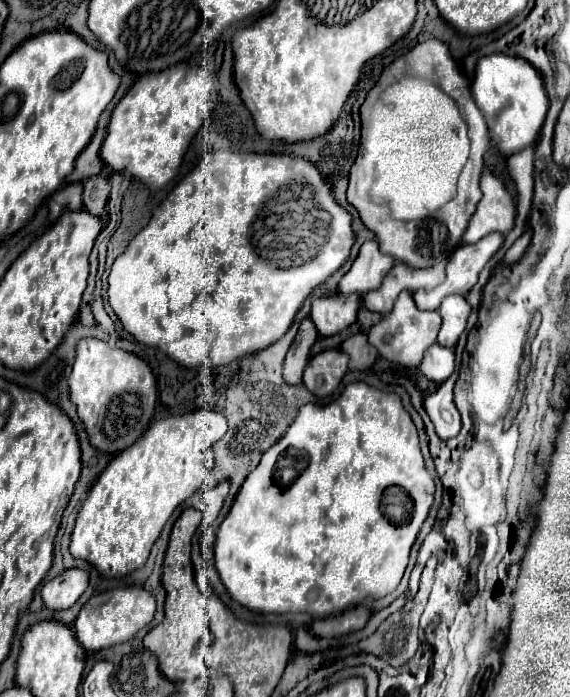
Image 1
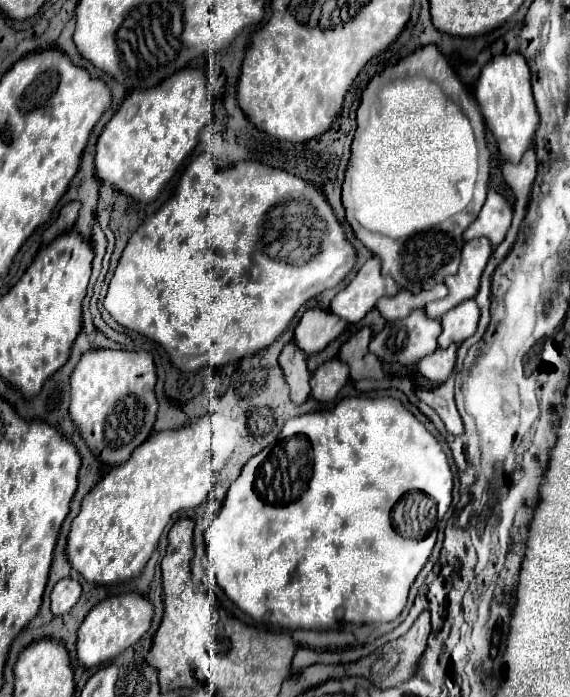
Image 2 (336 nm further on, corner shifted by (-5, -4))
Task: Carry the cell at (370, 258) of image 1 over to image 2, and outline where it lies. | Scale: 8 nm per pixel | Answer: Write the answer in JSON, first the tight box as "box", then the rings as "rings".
{"box":[331,257,399,323],"rings":[[[371,257],[357,271],[353,281],[335,295],[331,301],[331,311],[349,323],[357,323],[375,307],[377,299],[395,295],[397,291],[399,285],[391,277],[381,275],[381,261]]]}

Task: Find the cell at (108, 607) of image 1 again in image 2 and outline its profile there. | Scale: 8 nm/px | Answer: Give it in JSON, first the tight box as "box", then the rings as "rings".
{"box":[77,593,153,667],"rings":[[[123,593],[103,599],[87,613],[85,621],[79,627],[79,639],[77,639],[79,663],[85,667],[97,667],[101,663],[111,661],[127,647],[135,645],[147,633],[151,619],[153,619],[153,605],[139,593]]]}

